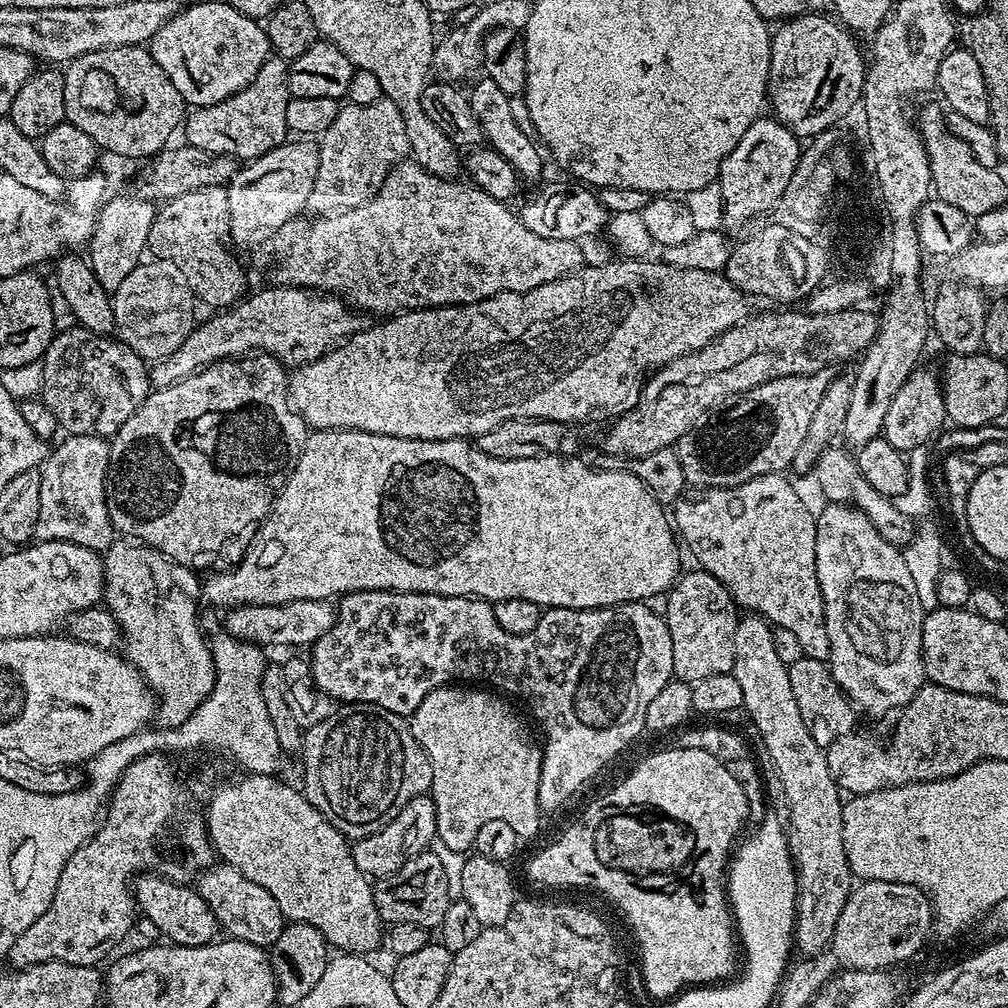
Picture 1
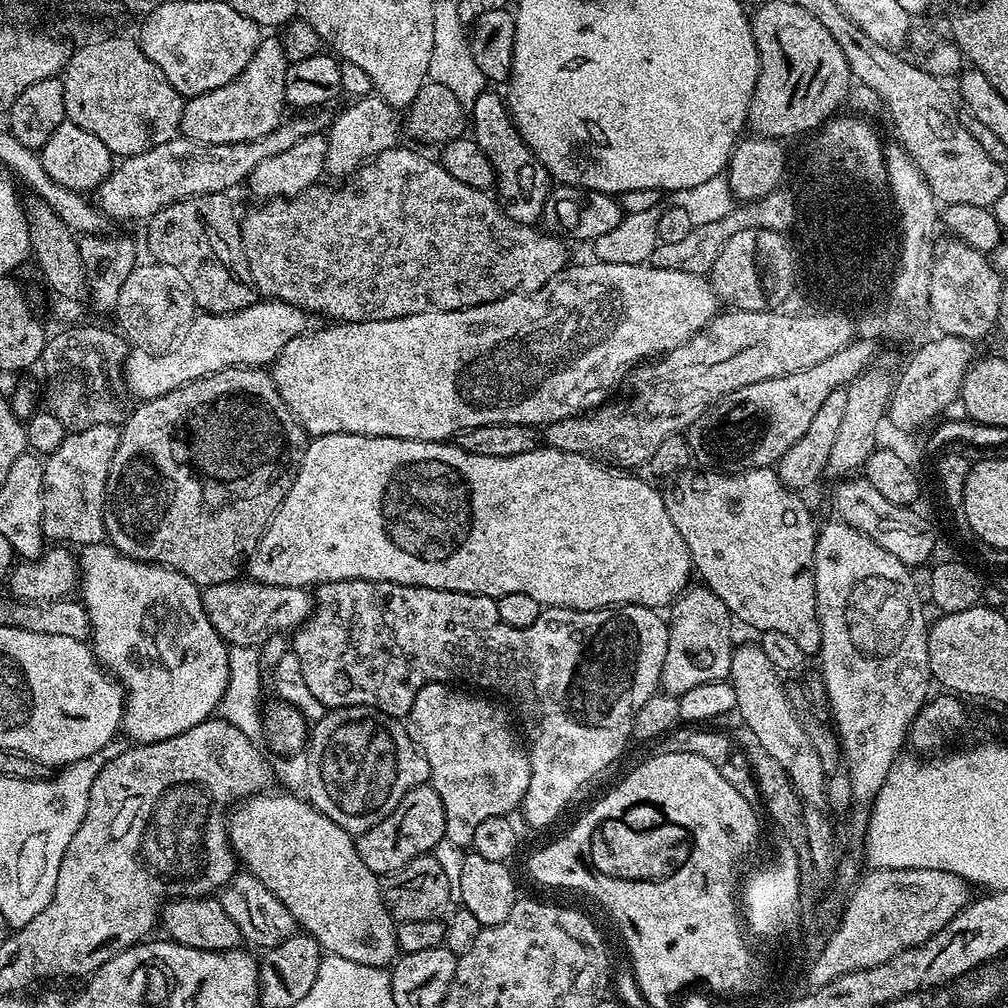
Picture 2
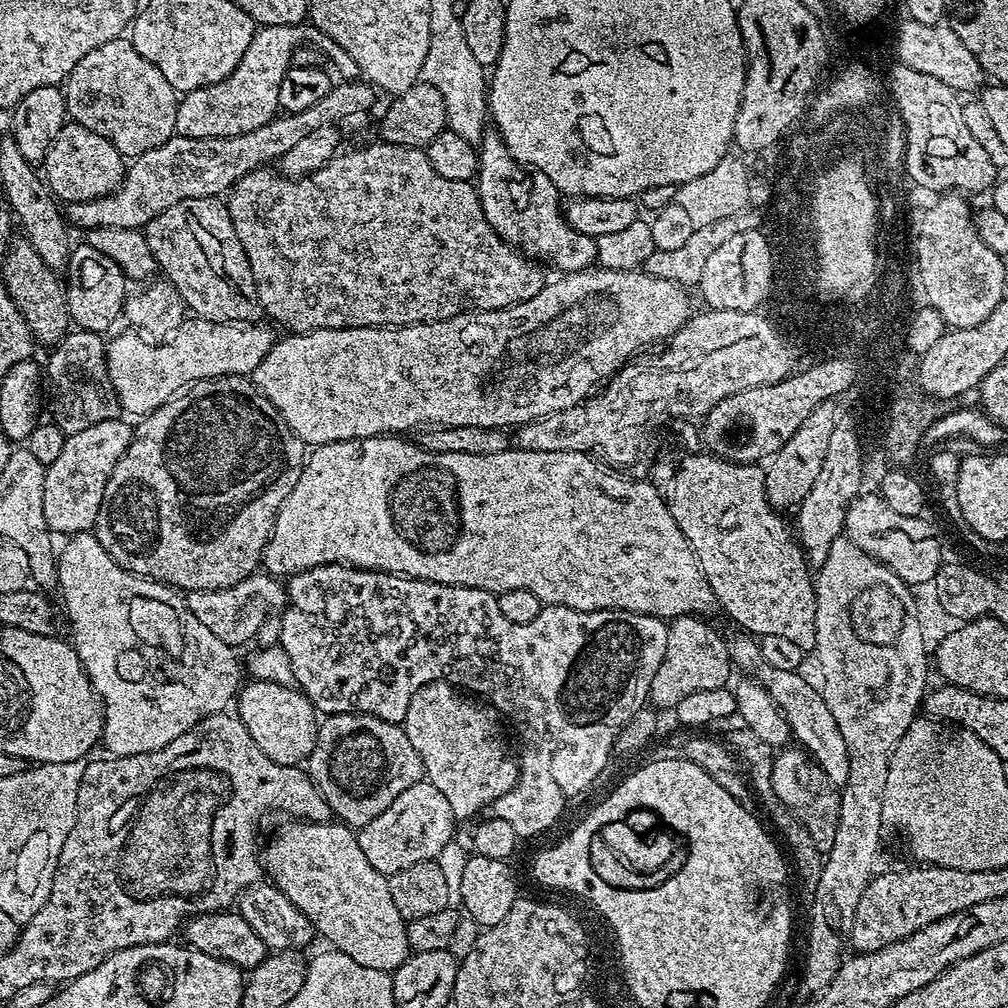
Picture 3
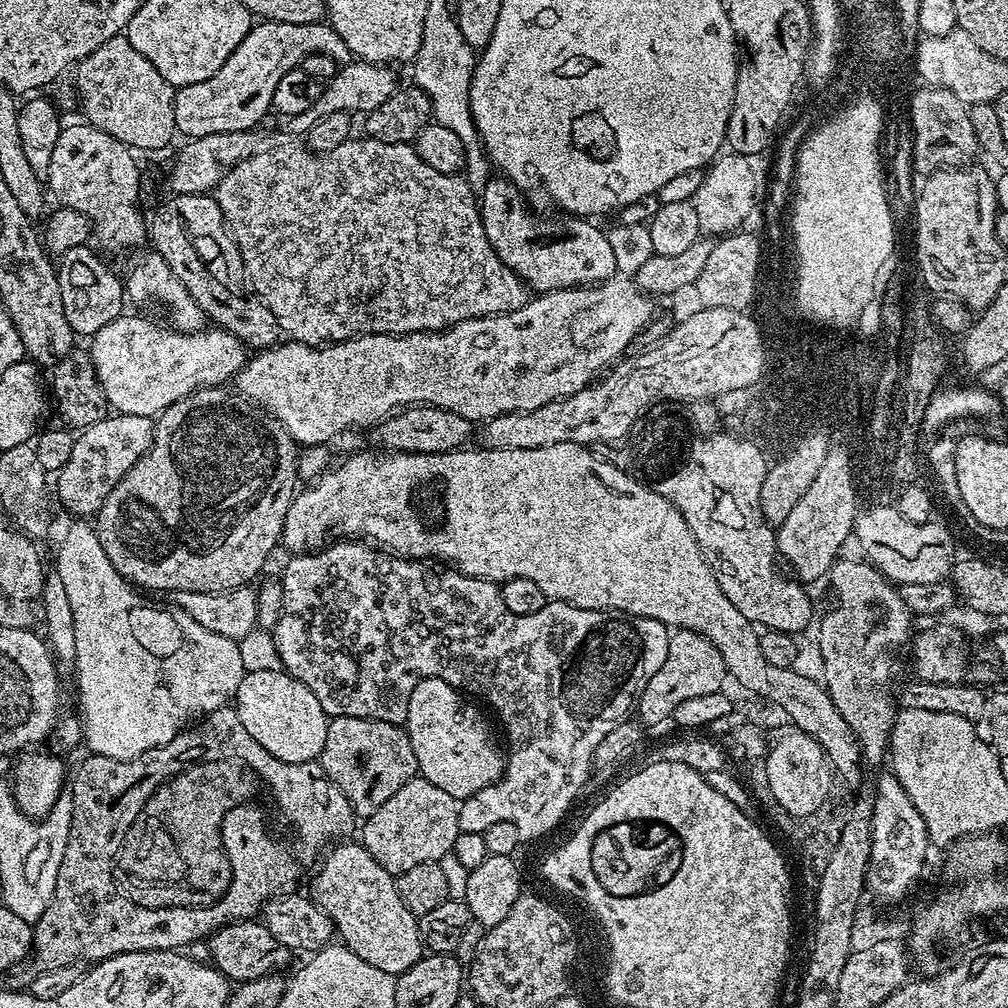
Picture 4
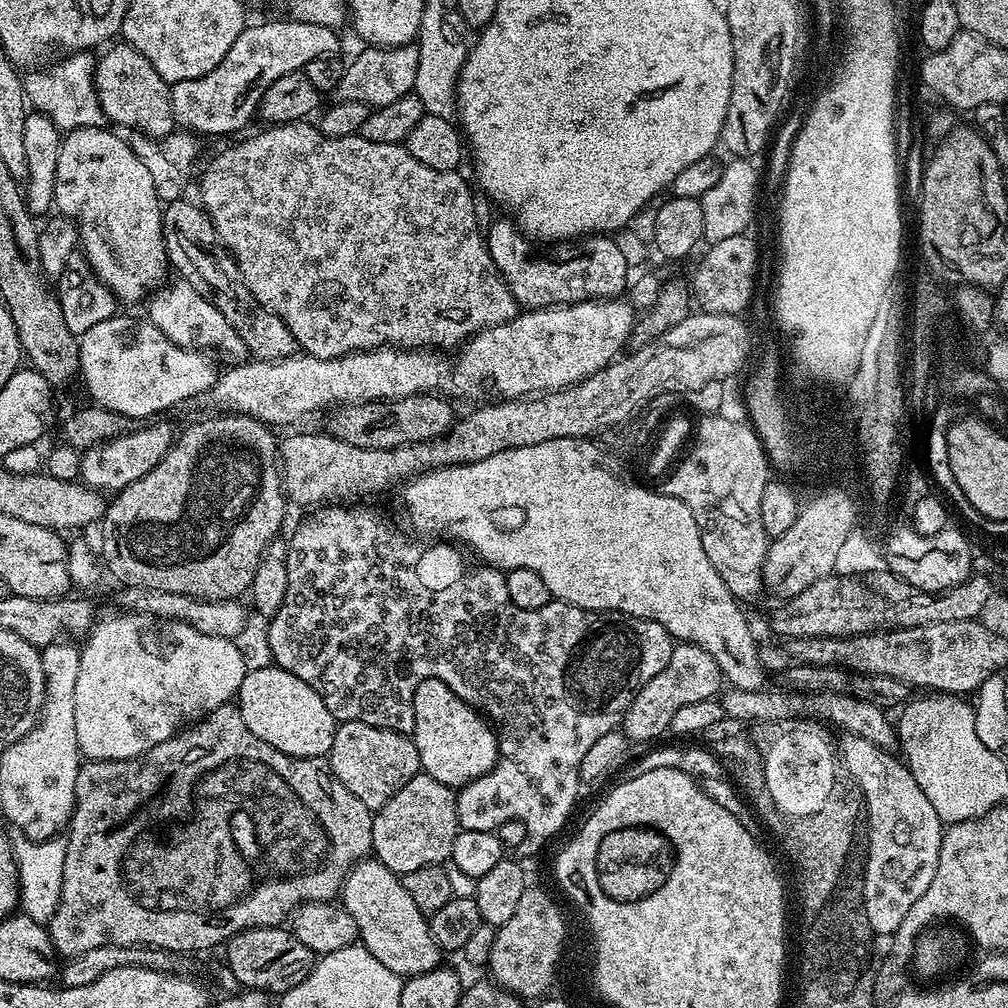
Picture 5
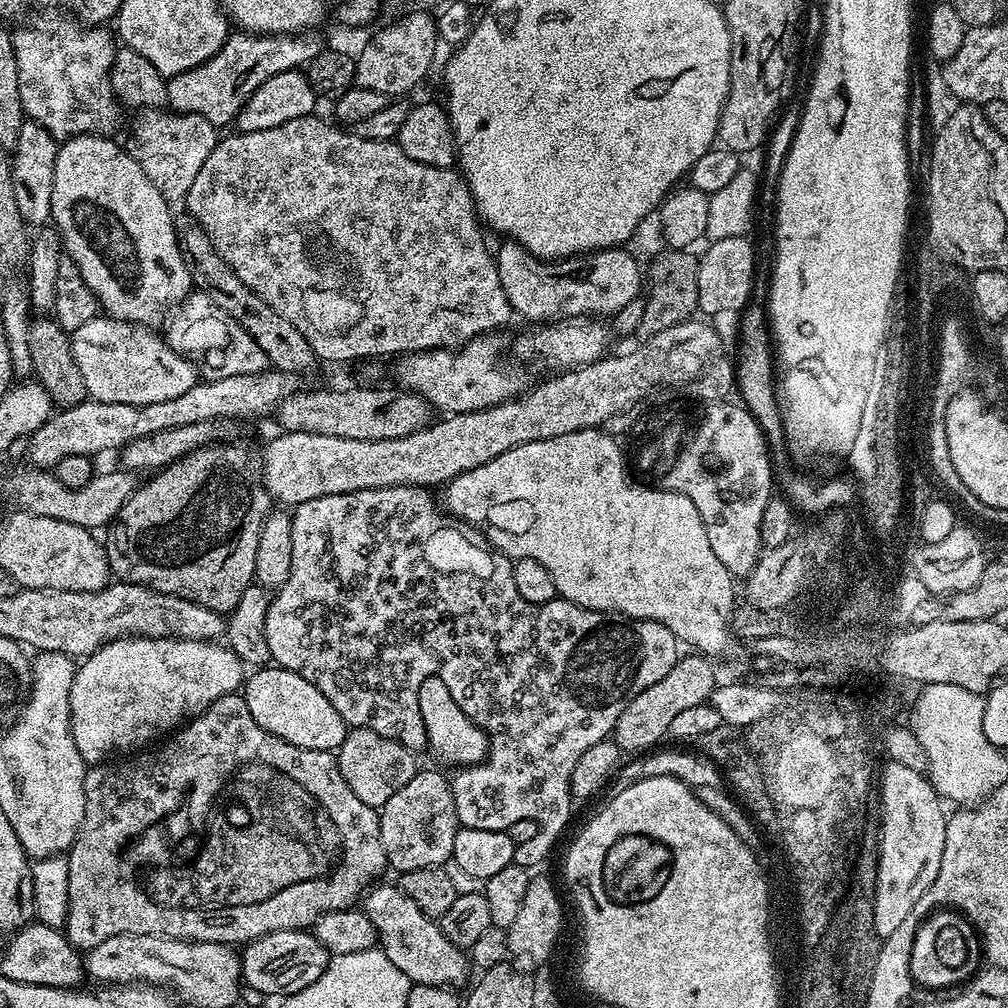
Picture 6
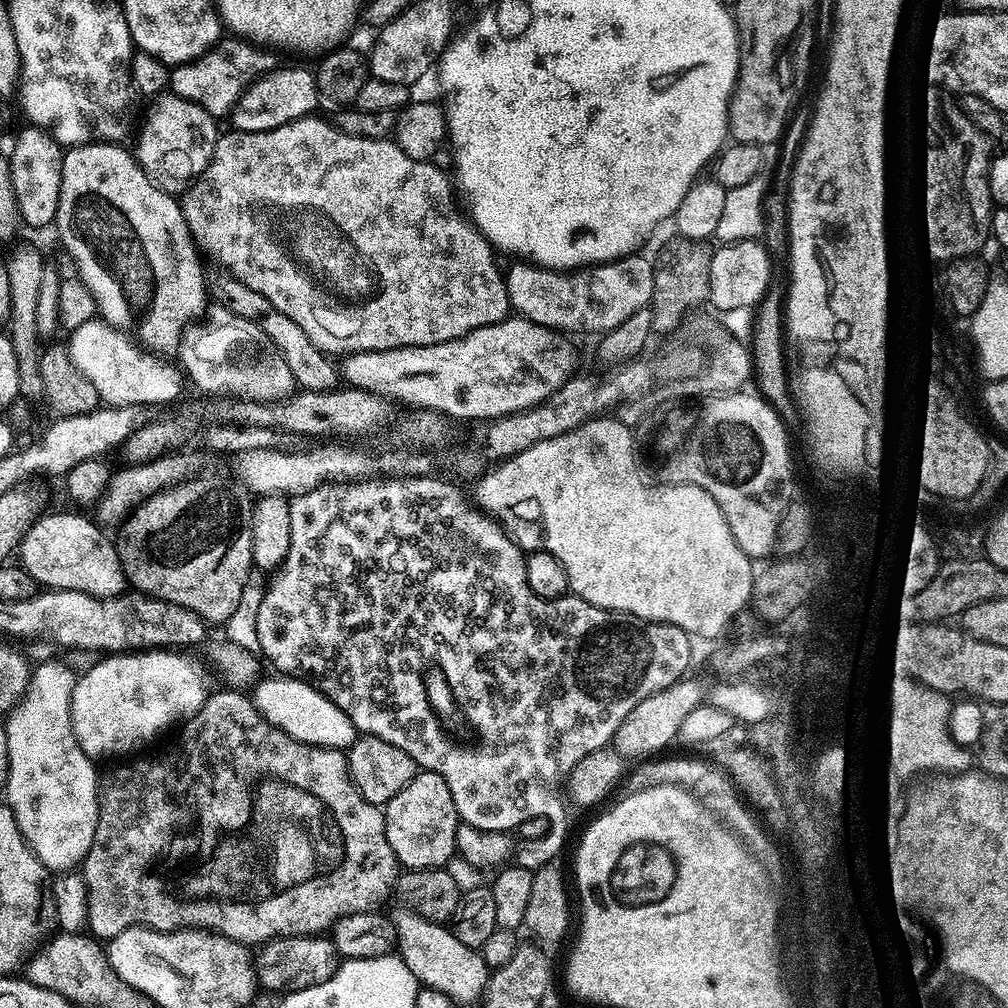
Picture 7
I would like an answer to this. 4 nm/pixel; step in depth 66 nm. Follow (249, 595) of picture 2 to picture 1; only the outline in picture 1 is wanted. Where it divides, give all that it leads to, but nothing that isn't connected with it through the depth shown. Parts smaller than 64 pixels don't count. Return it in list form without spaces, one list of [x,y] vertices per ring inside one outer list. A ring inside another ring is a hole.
[[[299,600],[285,604],[237,604],[227,609],[223,631],[237,640],[261,646],[277,644],[280,648],[304,648],[316,644],[336,621],[337,605],[332,600]]]

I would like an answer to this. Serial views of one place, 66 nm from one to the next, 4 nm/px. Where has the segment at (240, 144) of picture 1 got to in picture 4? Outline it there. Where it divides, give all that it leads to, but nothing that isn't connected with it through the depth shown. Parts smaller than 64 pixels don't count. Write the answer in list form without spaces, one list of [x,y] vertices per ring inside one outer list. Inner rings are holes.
[[[260,20],[238,42],[238,50],[222,62],[216,73],[206,82],[194,82],[176,89],[174,98],[174,122],[177,133],[184,138],[206,134],[226,134],[230,130],[252,130],[256,123],[272,112],[274,89],[278,82],[298,68],[308,55],[326,55],[337,66],[353,63],[352,51],[342,42],[331,24],[299,24],[298,22],[274,22]]]

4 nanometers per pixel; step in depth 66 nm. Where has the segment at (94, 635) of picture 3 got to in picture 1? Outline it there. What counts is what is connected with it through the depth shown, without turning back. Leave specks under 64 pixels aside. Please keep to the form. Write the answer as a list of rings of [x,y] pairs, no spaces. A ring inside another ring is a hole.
[[[117,539],[103,553],[104,561],[104,598],[103,603],[118,622],[122,637],[122,655],[133,664],[140,675],[158,697],[158,724],[162,728],[176,728],[212,692],[216,681],[216,666],[212,661],[209,641],[204,641],[200,629],[200,608],[196,605],[202,596],[202,580],[193,569],[174,562],[166,554],[139,542]]]

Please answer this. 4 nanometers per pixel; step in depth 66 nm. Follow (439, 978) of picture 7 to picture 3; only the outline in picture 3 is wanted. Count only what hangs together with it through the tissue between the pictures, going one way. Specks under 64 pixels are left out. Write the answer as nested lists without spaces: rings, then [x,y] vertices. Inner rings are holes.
[[[289,819],[272,836],[269,844],[262,848],[262,864],[275,884],[306,918],[310,918],[313,929],[329,940],[331,947],[337,952],[346,954],[358,962],[358,966],[370,966],[370,970],[382,970],[389,974],[410,954],[408,947],[408,925],[398,914],[398,906],[394,906],[394,898],[390,898],[388,877],[383,876],[362,854],[362,846],[358,846],[356,832],[343,822],[309,822]]]

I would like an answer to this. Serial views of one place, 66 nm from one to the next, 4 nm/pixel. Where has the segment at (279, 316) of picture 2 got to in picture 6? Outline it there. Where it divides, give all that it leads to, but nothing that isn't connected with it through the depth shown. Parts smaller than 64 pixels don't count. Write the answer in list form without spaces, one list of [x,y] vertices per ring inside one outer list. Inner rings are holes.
[[[98,314],[90,322],[80,324],[71,333],[72,337],[72,353],[78,362],[78,370],[82,370],[82,378],[88,387],[88,393],[91,399],[101,400],[102,402],[118,402],[119,404],[133,404],[134,406],[142,406],[143,404],[150,404],[152,402],[166,402],[166,398],[178,398],[178,394],[186,394],[186,390],[190,390],[198,382],[198,369],[187,356],[176,352],[172,348],[167,348],[158,337],[152,332],[147,332],[147,327],[139,324],[129,324],[126,320],[113,320],[107,314]]]

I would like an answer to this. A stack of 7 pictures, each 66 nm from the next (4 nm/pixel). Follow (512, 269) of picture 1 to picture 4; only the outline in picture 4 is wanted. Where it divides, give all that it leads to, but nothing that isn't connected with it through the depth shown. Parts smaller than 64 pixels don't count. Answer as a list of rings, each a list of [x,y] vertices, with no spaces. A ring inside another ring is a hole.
[[[350,138],[342,142],[342,146],[334,146],[329,152],[313,152],[311,148],[300,144],[276,144],[265,146],[261,152],[238,162],[233,168],[227,169],[216,183],[214,195],[218,206],[224,215],[224,228],[232,235],[231,243],[238,253],[239,263],[244,269],[245,277],[254,272],[255,282],[260,286],[260,274],[256,272],[270,272],[270,286],[272,292],[264,290],[262,294],[268,298],[260,301],[264,304],[270,302],[270,314],[278,322],[281,333],[291,338],[298,344],[310,344],[323,346],[335,344],[337,340],[352,340],[355,336],[373,336],[374,334],[386,334],[387,336],[405,336],[411,332],[443,332],[445,328],[454,326],[463,320],[473,320],[483,316],[507,316],[514,310],[522,310],[530,299],[530,289],[524,281],[510,270],[494,254],[494,246],[486,238],[486,230],[482,230],[482,218],[480,217],[480,205],[477,193],[470,187],[468,181],[460,174],[442,174],[432,167],[426,166],[422,158],[418,158],[415,147],[412,144],[391,144],[390,142],[378,142],[371,138]],[[282,272],[296,272],[296,278],[304,276],[304,282],[300,282],[306,290],[306,300],[294,300],[288,302],[288,306],[282,306]]]

